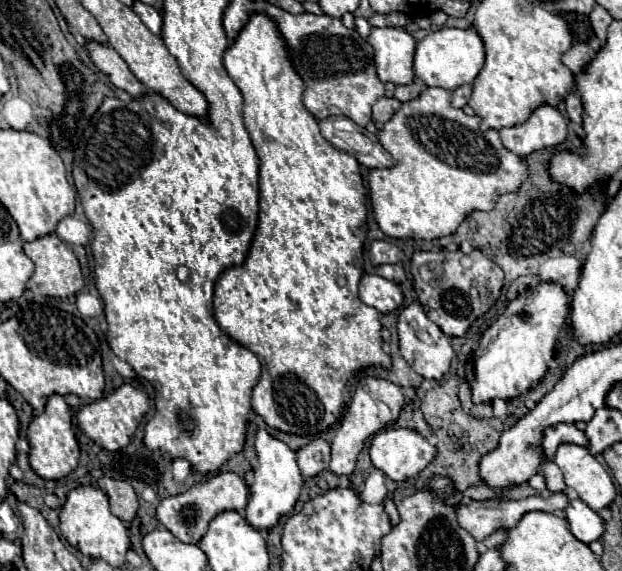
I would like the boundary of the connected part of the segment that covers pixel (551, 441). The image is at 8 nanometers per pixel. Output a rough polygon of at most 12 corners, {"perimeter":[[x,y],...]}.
{"perimeter":[[576,424],[546,428],[542,450],[554,458],[564,442],[588,444],[586,434]]}

